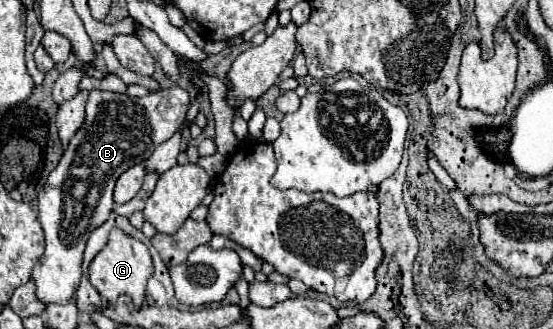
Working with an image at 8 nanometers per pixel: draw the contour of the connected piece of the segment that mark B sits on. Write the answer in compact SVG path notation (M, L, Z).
M180 86L150 92L144 98L104 90L90 92L84 126L72 136L68 150L44 184L44 192L38 194L38 220L46 236L46 250L34 266L32 280L36 282L36 296L44 304L66 304L74 296L82 274L86 240L114 208L114 182L130 166L146 162L158 144L178 132L188 104L188 92Z

